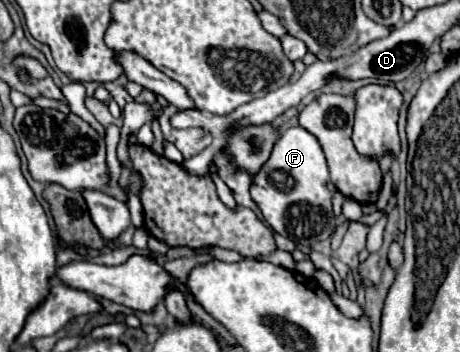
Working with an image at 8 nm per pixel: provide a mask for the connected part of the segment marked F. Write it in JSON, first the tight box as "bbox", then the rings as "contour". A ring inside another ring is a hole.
{"bbox":[252,128,336,246],"contour":[[[288,128],[274,144],[270,160],[252,180],[252,198],[262,210],[264,222],[294,244],[310,246],[312,240],[332,236],[336,222],[332,212],[332,192],[328,190],[328,166],[320,142],[308,130]]]}

